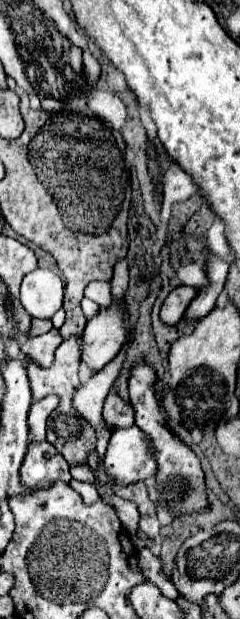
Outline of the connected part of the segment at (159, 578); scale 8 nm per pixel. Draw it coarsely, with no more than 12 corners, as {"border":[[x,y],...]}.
{"border":[[147,548],[139,550],[139,570],[157,584],[163,596],[179,598],[177,588],[161,572],[161,560]]}

